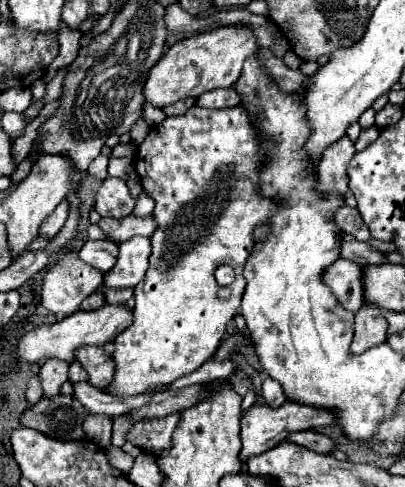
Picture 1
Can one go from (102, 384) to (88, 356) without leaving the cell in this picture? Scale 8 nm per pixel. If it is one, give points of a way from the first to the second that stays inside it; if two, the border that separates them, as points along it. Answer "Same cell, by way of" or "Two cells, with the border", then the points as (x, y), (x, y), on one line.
Same cell, by way of (90, 369)

